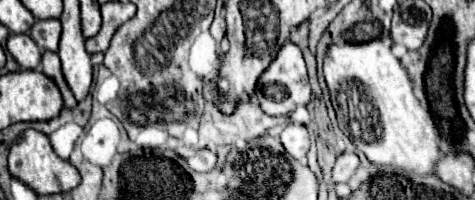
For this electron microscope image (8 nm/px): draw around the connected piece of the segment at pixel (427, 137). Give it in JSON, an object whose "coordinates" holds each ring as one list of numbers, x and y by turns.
{"coordinates":[[372,40,366,44,332,44,324,60,324,76,330,88,332,104,338,116,340,130,352,140,352,144,364,152,364,156,376,166,396,166,408,174,428,176,434,172,436,162,442,158,438,148,440,134,436,132,434,120,428,110,420,106,412,92,412,82,404,72,400,60,390,52,390,44]]}

